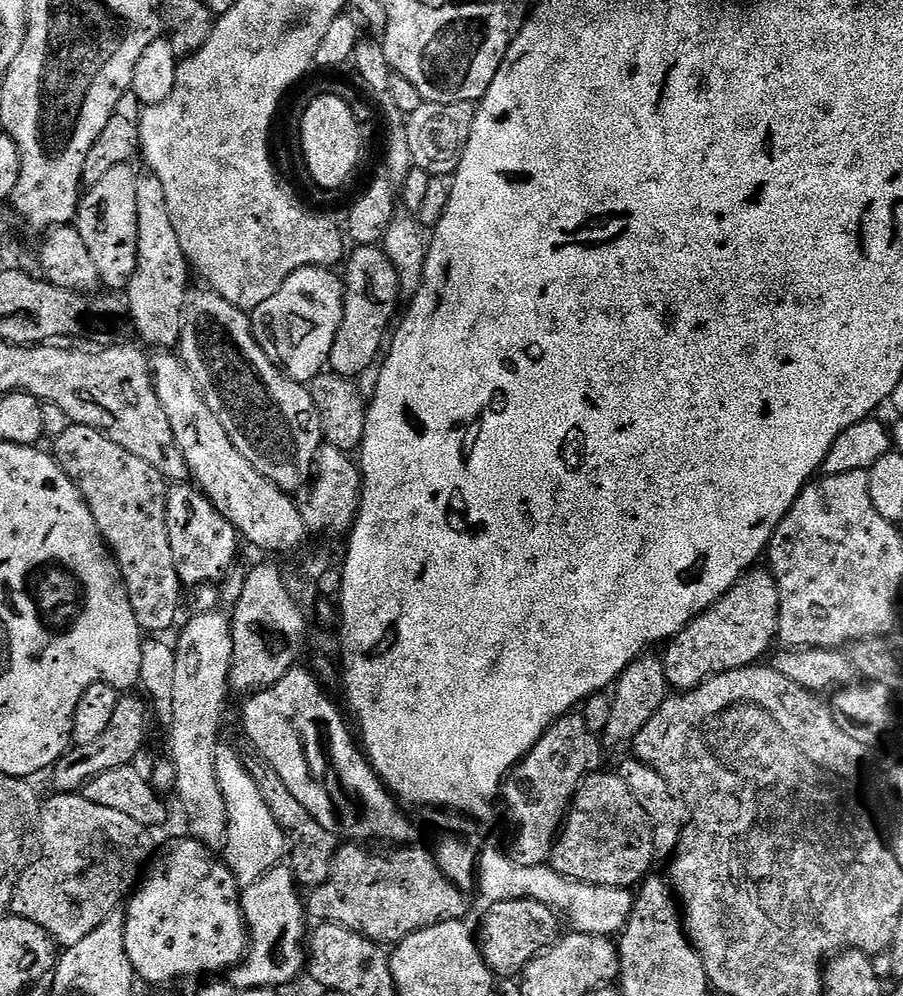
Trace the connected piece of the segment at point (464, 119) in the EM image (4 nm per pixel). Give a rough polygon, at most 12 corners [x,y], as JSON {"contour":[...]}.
{"contour":[[476,104],[407,113],[415,167],[452,176],[474,130]]}

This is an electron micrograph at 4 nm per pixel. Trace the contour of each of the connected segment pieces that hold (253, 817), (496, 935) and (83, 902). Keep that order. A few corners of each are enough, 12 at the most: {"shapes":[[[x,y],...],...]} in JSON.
{"shapes":[[[216,750],[223,859],[241,886],[286,856],[286,837],[241,753]],[[533,900],[487,905],[480,953],[516,978],[561,939],[561,917]],[[52,794],[11,911],[61,949],[121,907],[149,829]]]}

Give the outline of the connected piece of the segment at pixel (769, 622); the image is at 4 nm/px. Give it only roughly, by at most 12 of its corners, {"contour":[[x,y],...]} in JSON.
{"contour":[[756,566],[667,641],[669,689],[751,668],[777,639]]}

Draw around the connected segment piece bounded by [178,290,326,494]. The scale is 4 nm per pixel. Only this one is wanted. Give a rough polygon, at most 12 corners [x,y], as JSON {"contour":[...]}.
{"contour":[[191,297],[178,355],[230,442],[307,489],[324,445],[311,391],[249,313]]}

